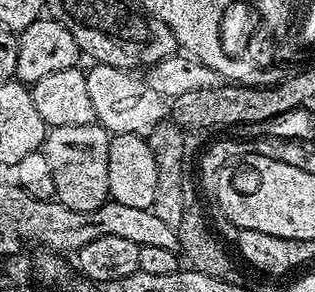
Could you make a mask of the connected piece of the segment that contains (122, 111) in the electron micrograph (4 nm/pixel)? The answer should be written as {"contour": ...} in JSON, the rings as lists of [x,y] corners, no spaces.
{"contour":[[[93,62],[92,68],[84,71],[86,77],[86,89],[90,96],[90,101],[94,104],[96,122],[104,127],[112,135],[142,135],[147,137],[154,129],[154,125],[165,122],[166,101],[139,74],[131,71],[123,71],[120,67],[106,65],[105,63]]]}

